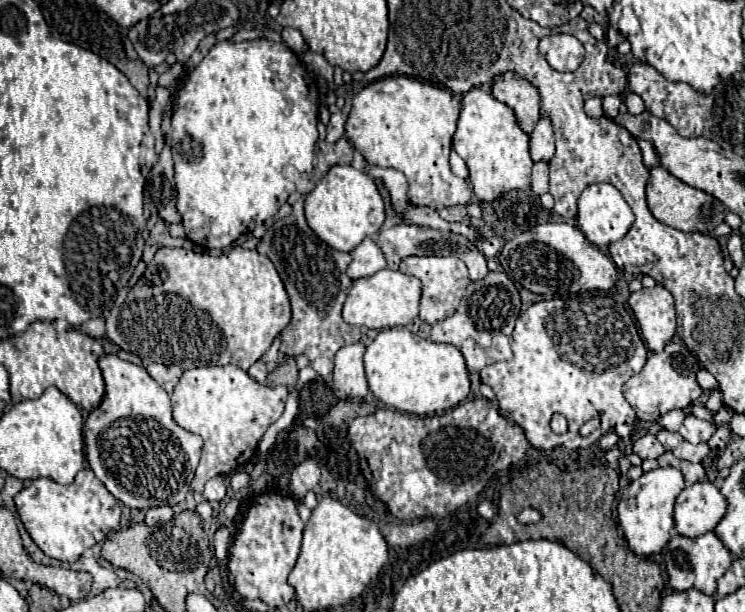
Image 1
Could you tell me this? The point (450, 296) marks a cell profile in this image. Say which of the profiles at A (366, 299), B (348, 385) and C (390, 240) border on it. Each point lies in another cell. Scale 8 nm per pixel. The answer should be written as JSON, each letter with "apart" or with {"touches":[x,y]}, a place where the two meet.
{"A":{"touches":[421,287]},"B":"apart","C":{"touches":[439,255]}}

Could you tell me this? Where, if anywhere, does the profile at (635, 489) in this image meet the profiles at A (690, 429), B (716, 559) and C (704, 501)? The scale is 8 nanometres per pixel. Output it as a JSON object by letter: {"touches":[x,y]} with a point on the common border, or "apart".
{"A":"apart","B":{"touches":[668,541]},"C":{"touches":[673,508]}}

